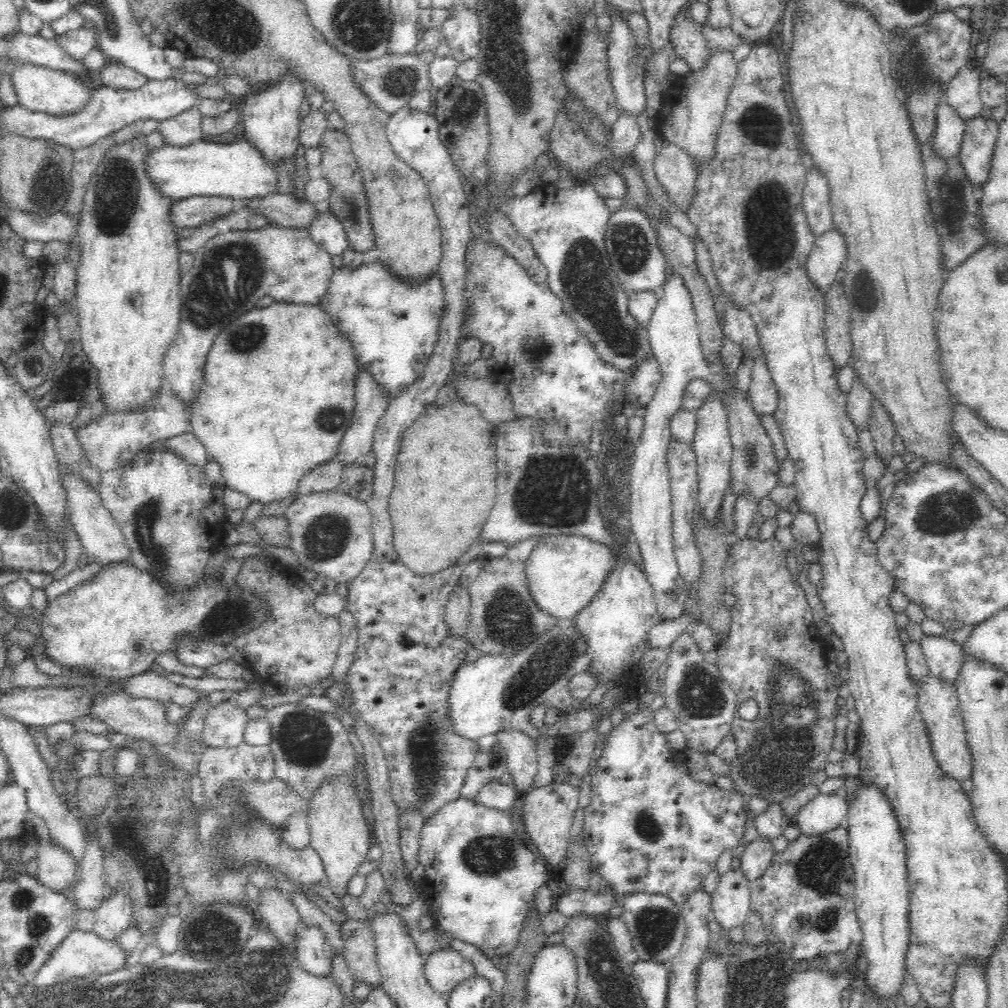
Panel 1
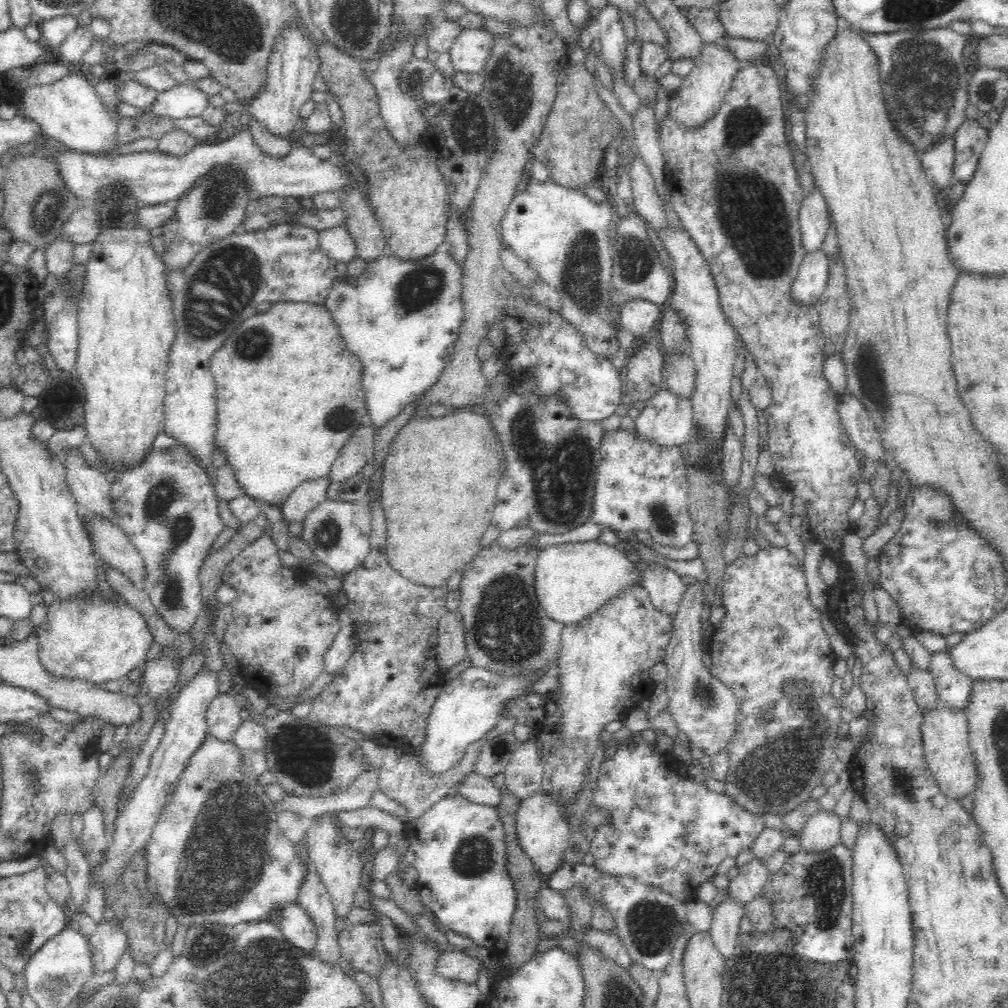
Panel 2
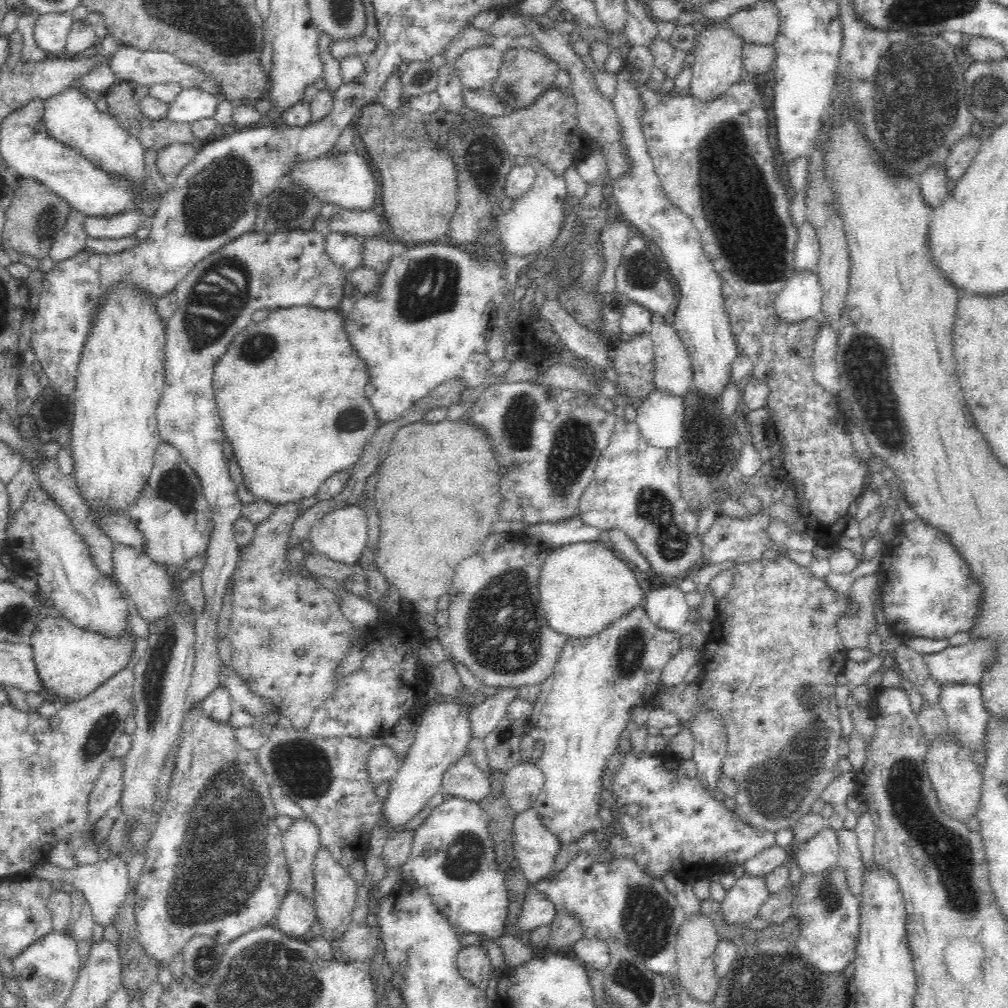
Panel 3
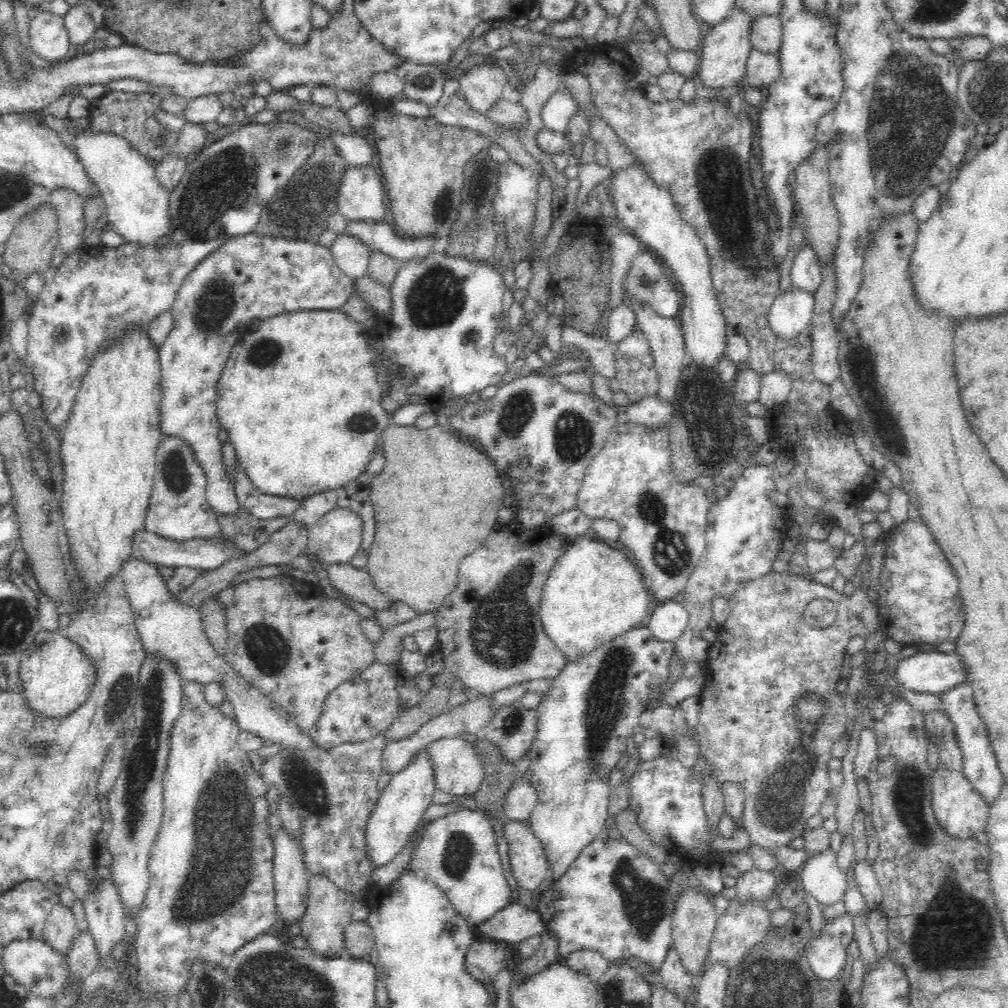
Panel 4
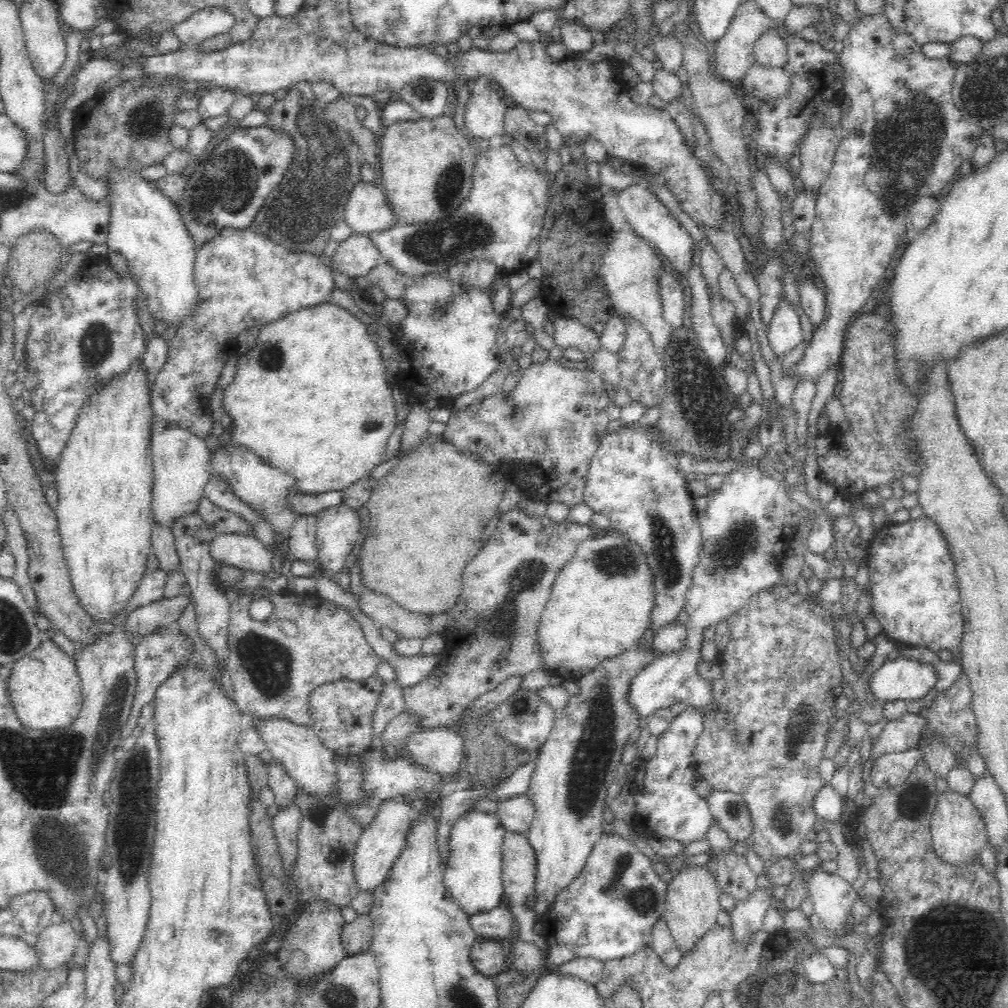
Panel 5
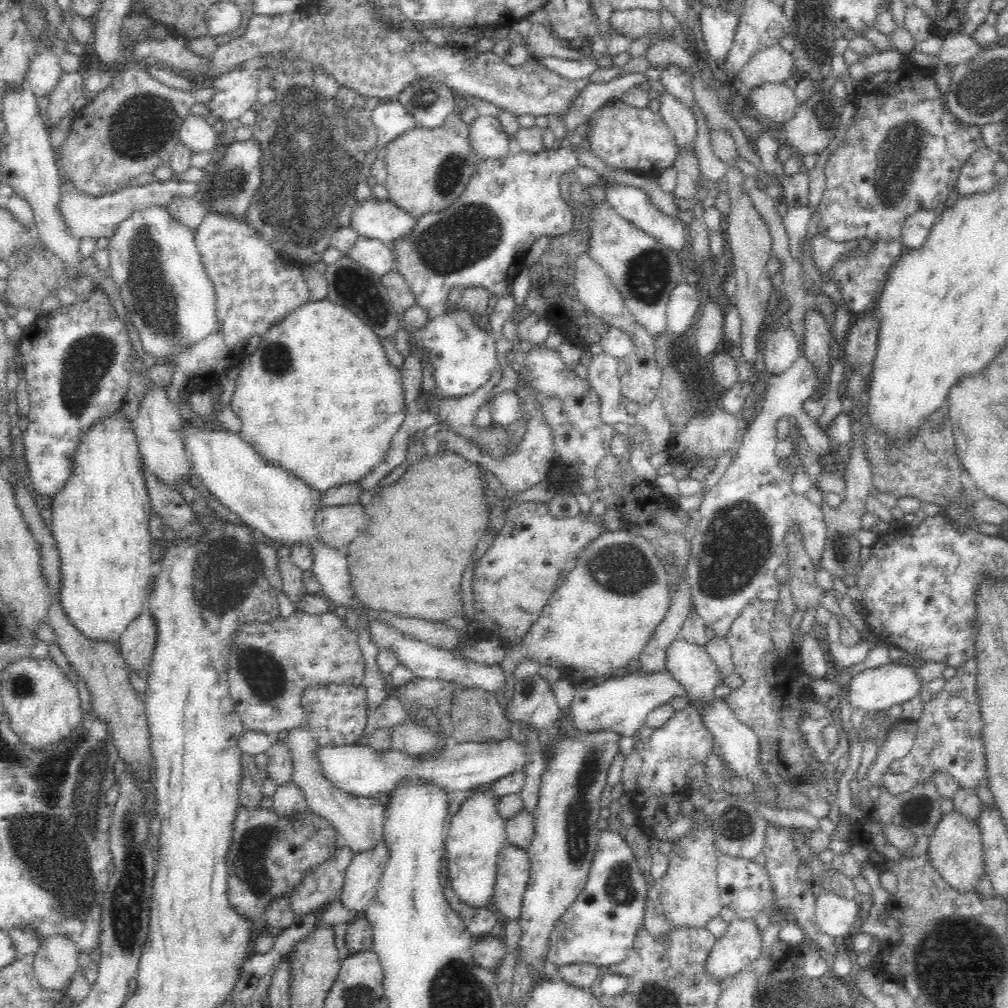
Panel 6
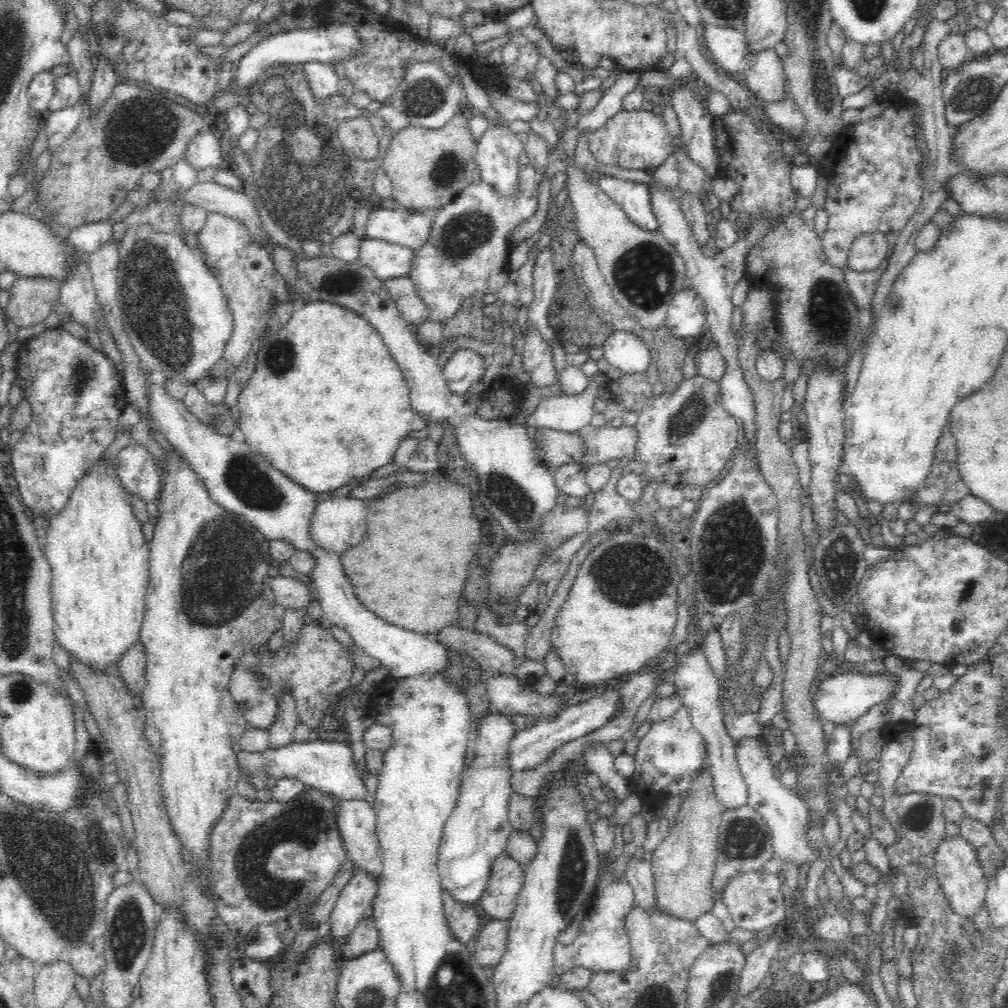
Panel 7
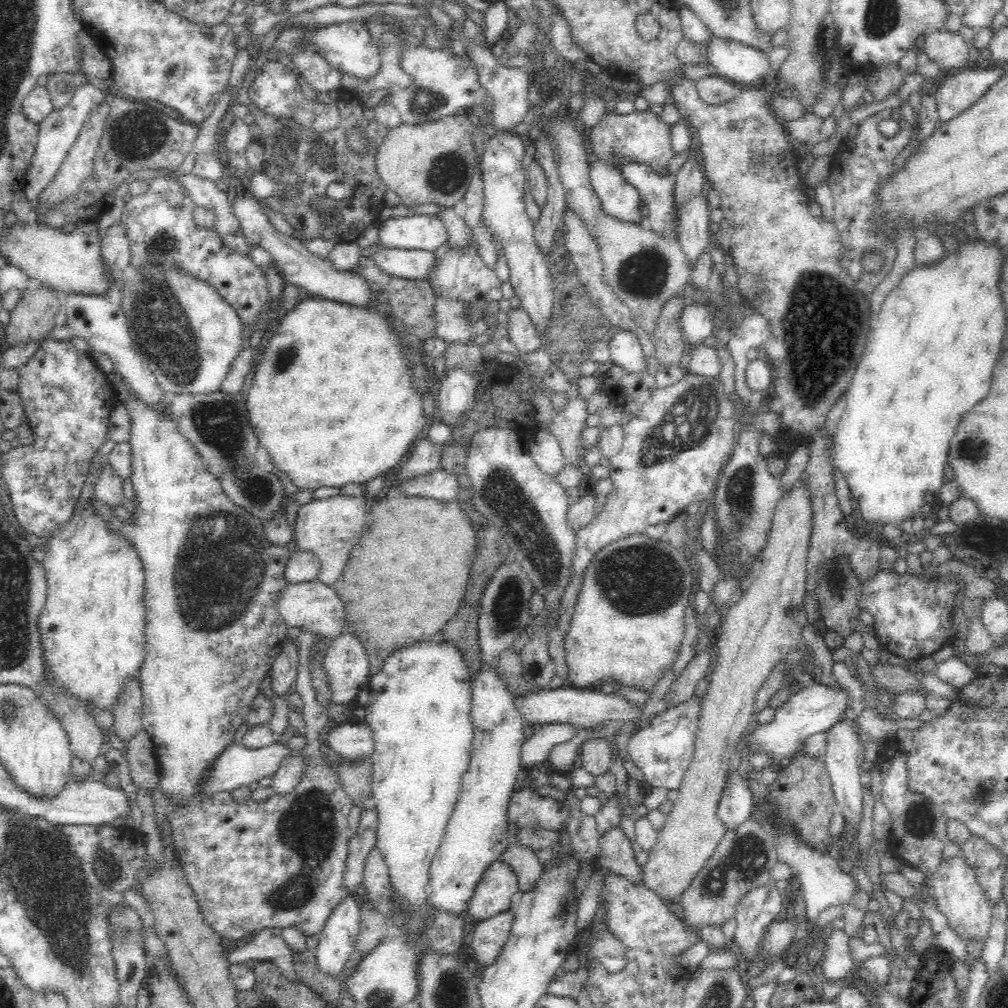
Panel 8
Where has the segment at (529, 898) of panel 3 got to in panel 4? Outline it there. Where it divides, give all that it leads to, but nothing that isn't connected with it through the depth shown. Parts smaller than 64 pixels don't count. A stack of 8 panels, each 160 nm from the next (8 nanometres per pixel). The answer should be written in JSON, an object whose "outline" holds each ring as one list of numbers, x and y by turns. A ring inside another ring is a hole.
{"outline":[[516,902,498,911,493,920,478,927,476,933,484,939,520,943,530,936,541,935,545,928,545,920,536,906,530,908]]}

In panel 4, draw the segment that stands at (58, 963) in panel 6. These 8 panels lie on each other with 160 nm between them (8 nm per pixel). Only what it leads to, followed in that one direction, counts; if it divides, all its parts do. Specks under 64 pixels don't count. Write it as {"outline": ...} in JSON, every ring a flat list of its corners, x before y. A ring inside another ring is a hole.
{"outline":[[62,902,55,904,47,914,42,938,46,939,54,949,68,951,77,933,73,910]]}

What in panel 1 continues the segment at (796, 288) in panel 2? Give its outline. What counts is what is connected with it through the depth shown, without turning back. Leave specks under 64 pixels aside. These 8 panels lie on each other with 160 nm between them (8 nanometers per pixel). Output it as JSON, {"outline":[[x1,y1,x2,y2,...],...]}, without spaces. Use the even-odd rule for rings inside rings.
{"outline":[[832,226,830,230,825,230,816,237,806,268,810,279,822,291,828,292,837,281,836,276,846,262,846,254,846,237,838,227]]}

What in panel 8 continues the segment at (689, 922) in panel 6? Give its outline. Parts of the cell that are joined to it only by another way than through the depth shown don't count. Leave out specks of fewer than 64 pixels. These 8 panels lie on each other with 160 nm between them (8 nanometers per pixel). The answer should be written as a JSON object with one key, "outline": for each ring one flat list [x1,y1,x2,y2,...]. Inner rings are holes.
{"outline":[[803,475,802,480,794,483,792,490,775,506,767,543,760,554,760,565,747,592,725,610,725,620,718,628,718,641,713,645,716,651,716,666,712,668,710,674,708,694,701,703,694,758,686,770,681,788,678,789,679,797,673,802,673,809,666,816,664,827,658,831,656,844,649,851,649,857,643,866,645,887,653,890,667,905,677,911,681,910,680,902,684,892,690,888,694,878,705,870,706,864,715,854,718,843,725,834,726,827,717,814,718,802,722,798,722,790,726,784,728,759,736,744,740,742,744,730,752,721,755,695,771,670,784,659,785,654,790,652,791,648,803,647,801,630,807,624,803,599,806,593,810,535,810,493]]}

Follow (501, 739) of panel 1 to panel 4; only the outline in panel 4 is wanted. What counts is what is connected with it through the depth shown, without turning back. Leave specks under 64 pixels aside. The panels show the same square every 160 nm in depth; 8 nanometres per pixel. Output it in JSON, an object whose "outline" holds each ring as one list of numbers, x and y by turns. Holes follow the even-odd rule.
{"outline":[[519,774,508,790,501,815,509,821,524,821,529,819,536,804,535,787,530,779,523,774]]}

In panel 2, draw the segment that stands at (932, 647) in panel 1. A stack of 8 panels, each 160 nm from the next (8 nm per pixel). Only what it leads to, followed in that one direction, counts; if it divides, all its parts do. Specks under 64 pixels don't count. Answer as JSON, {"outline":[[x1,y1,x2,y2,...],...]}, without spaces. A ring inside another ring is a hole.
{"outline":[[948,649,929,655,930,662,927,668,933,674,938,698,963,710,970,694,971,678,954,665,954,659]]}

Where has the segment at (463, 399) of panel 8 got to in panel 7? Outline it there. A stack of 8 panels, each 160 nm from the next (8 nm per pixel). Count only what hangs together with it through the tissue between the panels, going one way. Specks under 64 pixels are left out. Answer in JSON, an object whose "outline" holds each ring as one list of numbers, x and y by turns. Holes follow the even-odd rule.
{"outline":[[470,348,454,350,441,369,446,385,454,394,464,396,487,371,486,362]]}

